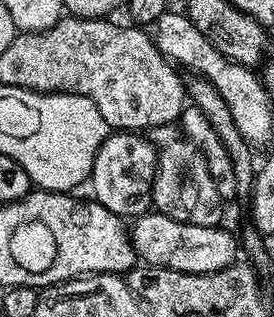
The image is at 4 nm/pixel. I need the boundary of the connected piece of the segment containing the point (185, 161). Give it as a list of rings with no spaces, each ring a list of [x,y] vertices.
[[[178,138],[165,144],[159,151],[159,163],[155,166],[155,180],[151,190],[154,210],[185,225],[218,227],[224,222],[222,219],[225,203],[219,198],[217,185],[209,173],[209,165],[203,152],[190,139]]]

